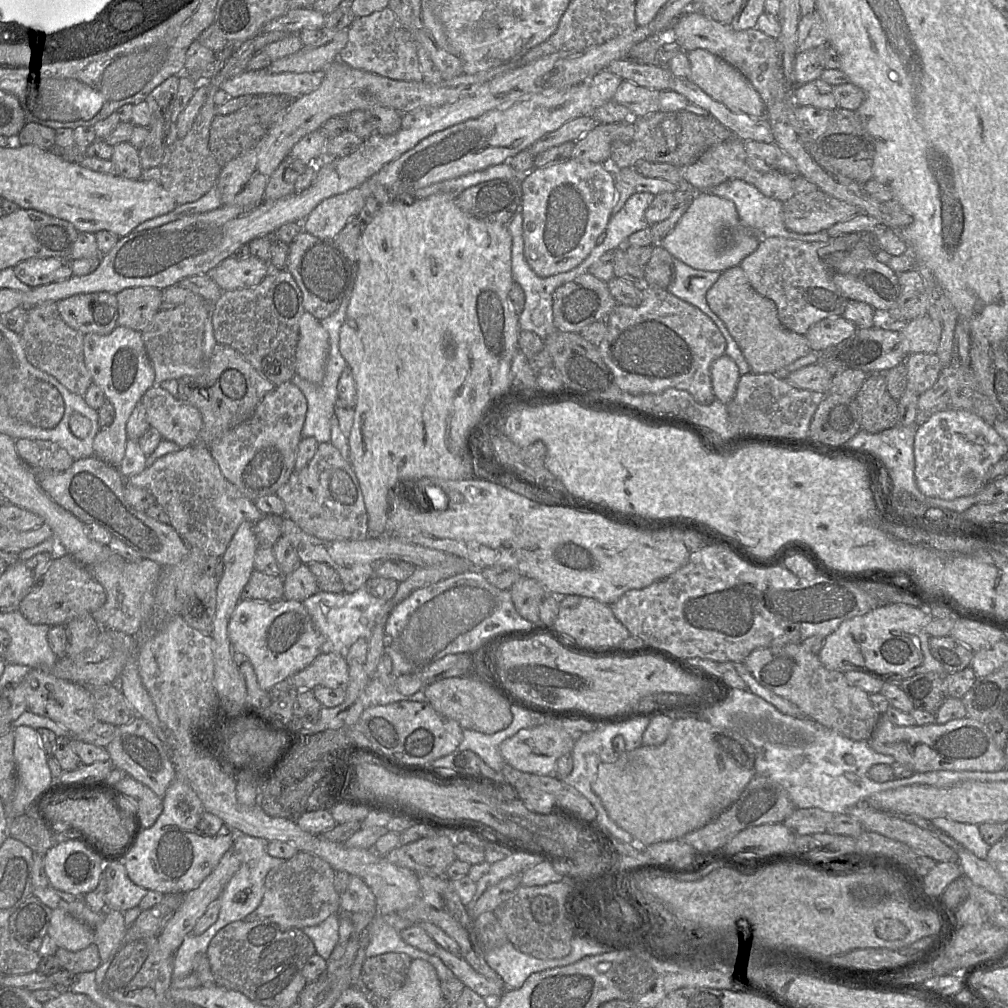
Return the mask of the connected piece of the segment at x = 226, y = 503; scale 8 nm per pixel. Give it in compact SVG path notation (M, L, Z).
M198 443L172 453L168 453L139 474L125 479L126 484L148 490L156 498L156 504L161 506L170 518L170 525L190 546L199 548L208 557L224 555L233 535L241 523L248 521L257 523L264 517L254 501L248 499L234 484L222 474L218 464L212 457L210 449Z

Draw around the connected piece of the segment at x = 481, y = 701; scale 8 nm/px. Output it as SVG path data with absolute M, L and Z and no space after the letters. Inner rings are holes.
M485 673L436 681L425 687L425 696L440 715L457 721L462 729L494 734L507 728L513 719L510 710L511 703L498 686L486 677Z

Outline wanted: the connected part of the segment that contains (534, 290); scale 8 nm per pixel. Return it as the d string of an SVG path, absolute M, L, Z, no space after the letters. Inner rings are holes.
M522 202L513 219L508 224L508 229L512 236L512 278L515 283L521 285L525 293L525 306L521 314L518 315L518 323L520 331L531 331L537 334L542 340L544 340L550 333L556 330L554 326L553 318L553 293L561 285L566 282L574 280L576 277L587 273L589 267L596 262L603 254L609 250L601 250L602 244L596 245L589 255L575 268L559 273L550 277L538 276L529 266L524 250L524 225L523 225L523 214L522 214ZM535 310L540 310L544 315L544 322L541 325L536 325L533 322L532 316Z

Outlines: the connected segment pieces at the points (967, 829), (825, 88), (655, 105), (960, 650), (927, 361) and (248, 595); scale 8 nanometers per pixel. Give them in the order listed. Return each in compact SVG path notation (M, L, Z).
M942 817L930 821L971 851L977 858L986 859L990 846L981 837L978 825L960 823Z
M820 78L796 86L792 95L797 106L812 106L826 110L834 110L838 107L833 95L833 86Z
M625 80L617 88L612 101L626 106L631 111L631 117L641 117L660 110L659 96L660 91Z
M930 637L929 649L932 656L943 666L946 674L959 672L970 667L974 652L955 637Z
M915 353L907 356L907 390L918 395L930 389L942 372L936 353Z
M254 570L242 590L240 600L277 601L284 598L283 575L272 576Z

